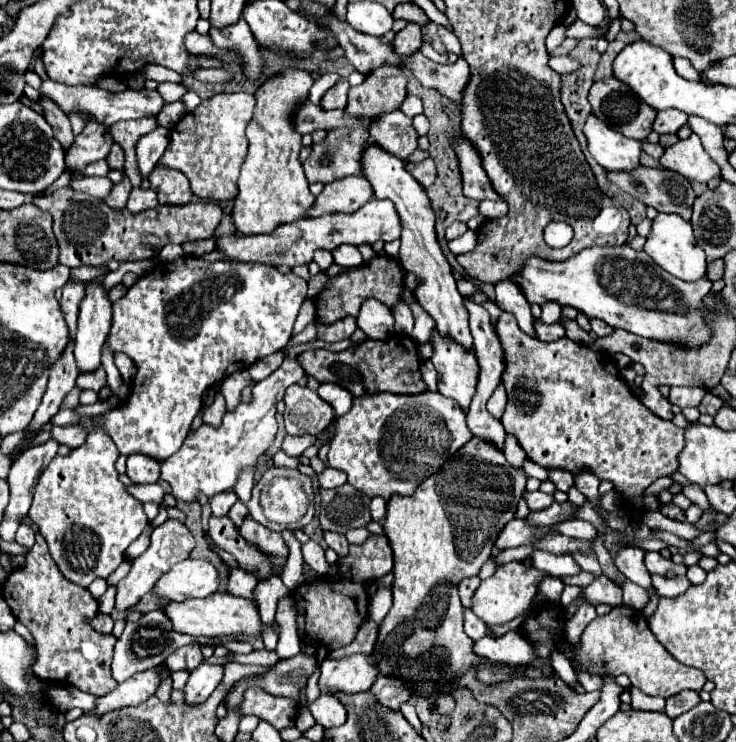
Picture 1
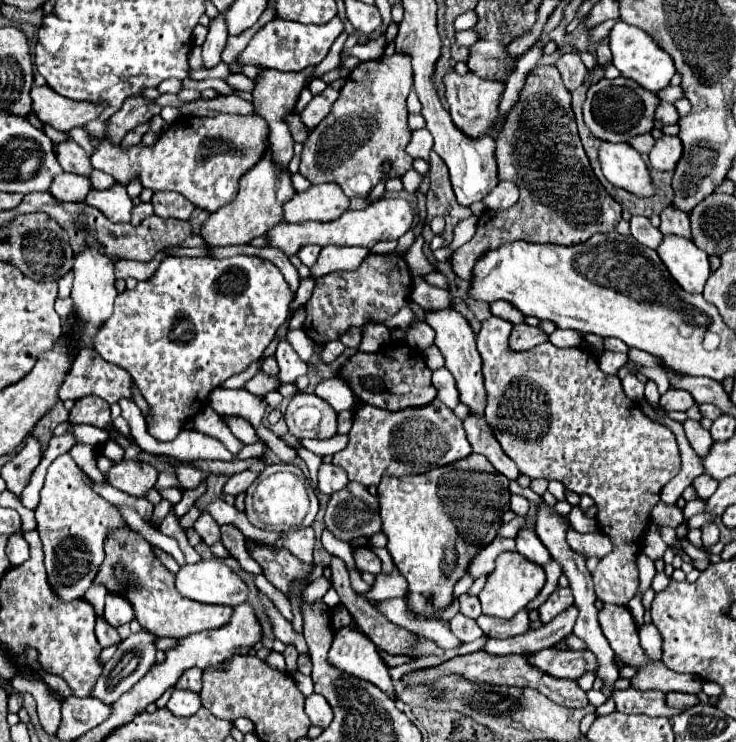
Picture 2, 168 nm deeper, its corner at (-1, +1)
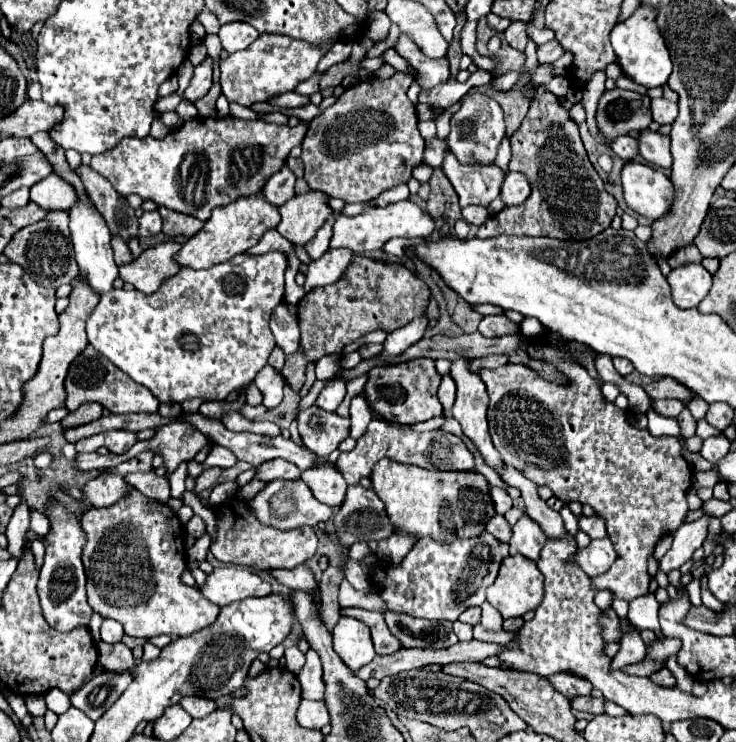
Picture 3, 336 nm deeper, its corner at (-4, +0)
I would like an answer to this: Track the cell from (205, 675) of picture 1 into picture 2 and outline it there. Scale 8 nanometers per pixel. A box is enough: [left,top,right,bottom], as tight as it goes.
[167,688,201,718]

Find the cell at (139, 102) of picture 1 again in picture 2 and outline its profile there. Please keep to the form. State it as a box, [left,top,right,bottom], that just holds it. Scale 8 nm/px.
[31,86,101,132]

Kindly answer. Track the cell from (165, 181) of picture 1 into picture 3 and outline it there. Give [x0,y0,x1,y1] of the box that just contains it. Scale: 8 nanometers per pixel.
[158,207,202,237]

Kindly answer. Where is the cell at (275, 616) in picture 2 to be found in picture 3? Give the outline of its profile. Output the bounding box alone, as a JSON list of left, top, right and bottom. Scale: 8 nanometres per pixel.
[296,649,324,701]

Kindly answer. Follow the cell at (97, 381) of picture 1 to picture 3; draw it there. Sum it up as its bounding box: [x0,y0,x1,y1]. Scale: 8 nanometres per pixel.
[66,347,158,415]

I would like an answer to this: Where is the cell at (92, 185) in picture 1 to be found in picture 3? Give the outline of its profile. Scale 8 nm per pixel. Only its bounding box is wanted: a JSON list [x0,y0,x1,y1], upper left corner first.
[30,173,78,209]

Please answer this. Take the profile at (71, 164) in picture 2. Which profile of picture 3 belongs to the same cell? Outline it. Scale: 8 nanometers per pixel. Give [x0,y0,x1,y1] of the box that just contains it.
[76,165,138,241]

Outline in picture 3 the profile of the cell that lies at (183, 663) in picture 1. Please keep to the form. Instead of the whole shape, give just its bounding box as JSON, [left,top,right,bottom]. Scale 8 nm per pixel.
[180,697,216,717]

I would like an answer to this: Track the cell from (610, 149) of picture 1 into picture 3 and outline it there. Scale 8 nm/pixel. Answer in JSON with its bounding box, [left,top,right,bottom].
[620,161,672,219]

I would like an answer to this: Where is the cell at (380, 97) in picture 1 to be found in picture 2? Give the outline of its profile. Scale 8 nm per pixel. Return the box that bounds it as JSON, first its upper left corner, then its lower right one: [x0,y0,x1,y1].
[301,52,413,198]

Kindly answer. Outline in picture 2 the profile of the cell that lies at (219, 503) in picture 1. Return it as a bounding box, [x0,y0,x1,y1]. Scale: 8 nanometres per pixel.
[223,470,259,496]

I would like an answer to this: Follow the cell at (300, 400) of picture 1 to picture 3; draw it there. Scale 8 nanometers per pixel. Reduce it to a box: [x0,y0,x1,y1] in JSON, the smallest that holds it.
[296,405,350,457]

